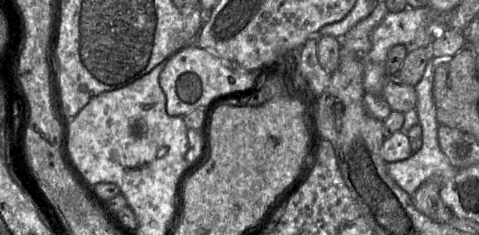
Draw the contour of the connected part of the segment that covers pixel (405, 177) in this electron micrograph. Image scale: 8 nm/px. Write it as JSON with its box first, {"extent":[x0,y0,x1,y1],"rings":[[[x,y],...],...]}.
{"extent":[387,60,459,195],"rings":[[[436,60],[427,63],[422,79],[415,86],[417,93],[416,111],[419,124],[422,127],[422,147],[406,160],[387,163],[387,170],[394,181],[408,194],[413,195],[427,180],[436,180],[441,186],[451,180],[459,169],[456,169],[442,152],[438,140],[439,122],[436,116],[436,107],[433,99],[433,82]]]}

